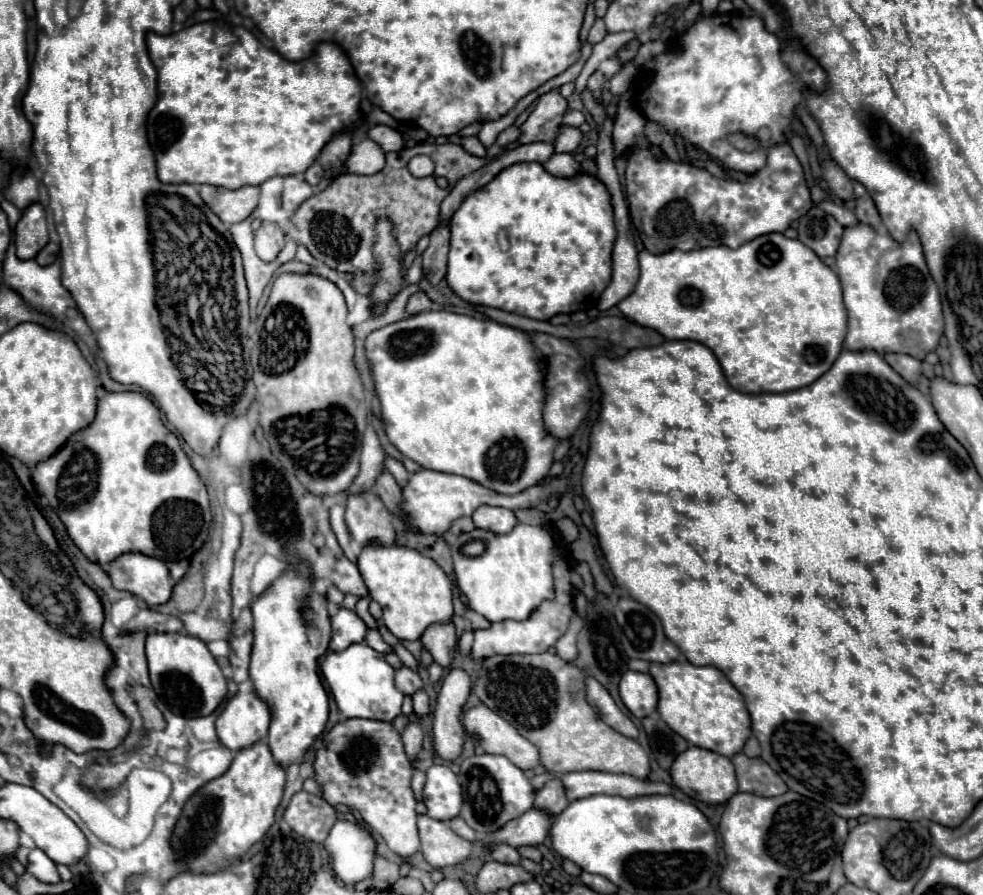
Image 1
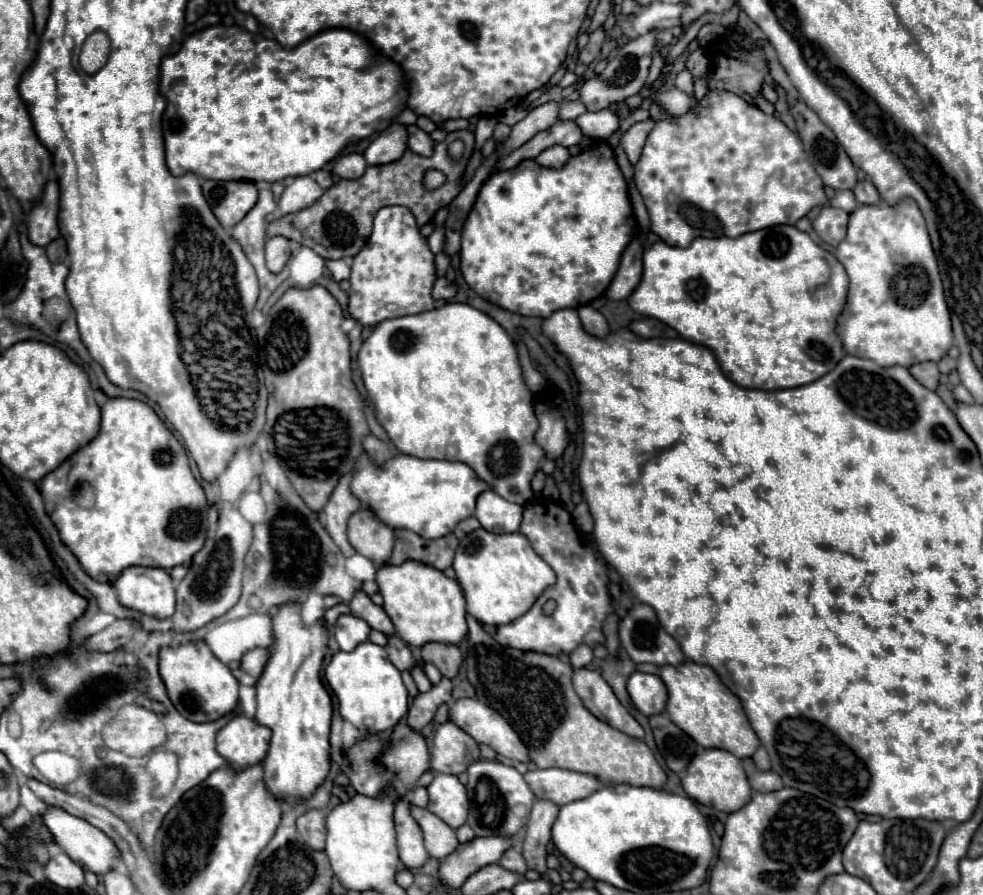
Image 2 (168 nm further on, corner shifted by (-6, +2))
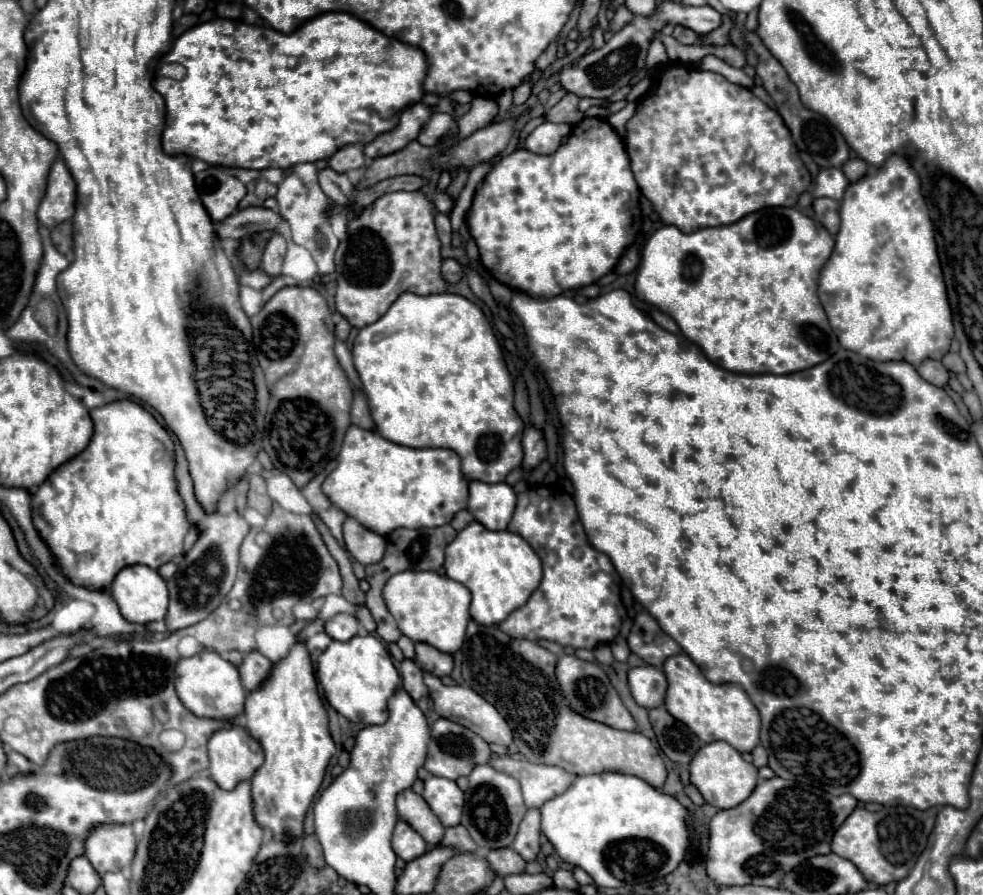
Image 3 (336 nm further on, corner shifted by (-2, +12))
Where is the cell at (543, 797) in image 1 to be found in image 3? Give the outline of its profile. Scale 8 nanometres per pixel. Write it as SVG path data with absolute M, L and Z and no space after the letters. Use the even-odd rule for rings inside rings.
M529 809L519 825L519 833L513 841L513 849L525 859L535 861L539 853L539 837L541 837L541 815L539 809Z

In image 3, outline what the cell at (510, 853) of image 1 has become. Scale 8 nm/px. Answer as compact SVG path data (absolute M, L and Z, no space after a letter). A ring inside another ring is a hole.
M505 847L503 851L491 851L487 855L487 863L491 865L491 869L499 875L499 877L507 877L507 875L517 875L525 871L525 861L519 853L515 853L513 849Z

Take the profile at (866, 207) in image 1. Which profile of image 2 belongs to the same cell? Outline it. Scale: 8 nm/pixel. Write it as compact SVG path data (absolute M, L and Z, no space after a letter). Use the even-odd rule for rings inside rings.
M869 179L859 181L857 187L853 189L853 193L855 193L855 199L857 199L861 205L879 205L879 203L881 203L879 193L877 193L875 185L871 185Z

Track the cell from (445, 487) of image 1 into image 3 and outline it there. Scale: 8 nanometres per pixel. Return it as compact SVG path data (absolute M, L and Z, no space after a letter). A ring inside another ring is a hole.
M351 425L345 433L337 467L327 475L321 489L327 499L345 515L357 519L363 527L377 535L389 535L393 529L407 527L439 527L451 523L457 511L467 507L467 479L461 473L461 459L451 449L411 449L383 439L379 433Z

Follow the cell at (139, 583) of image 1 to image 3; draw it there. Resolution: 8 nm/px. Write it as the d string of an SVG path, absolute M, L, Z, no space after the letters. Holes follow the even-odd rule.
M131 565L119 571L119 575L115 577L111 585L111 597L119 605L121 615L129 623L139 623L139 625L163 619L167 613L167 603L169 603L169 591L163 577L155 569L149 569L143 565Z

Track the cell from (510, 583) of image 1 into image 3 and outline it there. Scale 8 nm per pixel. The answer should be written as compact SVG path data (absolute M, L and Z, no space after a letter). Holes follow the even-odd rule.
M473 521L445 549L445 573L449 579L471 591L471 617L479 625L499 625L515 607L527 603L531 591L539 587L543 577L541 559L531 551L529 543L509 531L487 531Z

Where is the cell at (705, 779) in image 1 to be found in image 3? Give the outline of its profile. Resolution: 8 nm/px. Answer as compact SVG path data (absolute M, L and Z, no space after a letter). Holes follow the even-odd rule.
M713 741L705 747L701 747L695 755L695 759L689 763L691 783L699 789L705 803L717 807L717 809L731 809L743 803L751 791L757 785L757 767L753 763L747 763L737 749L733 749L725 741Z

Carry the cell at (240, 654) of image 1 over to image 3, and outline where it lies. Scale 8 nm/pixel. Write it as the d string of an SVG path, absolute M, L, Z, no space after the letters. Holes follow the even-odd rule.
M257 651L247 653L247 657L243 659L243 665L239 667L239 675L241 675L241 681L247 687L247 691L257 691L269 677L271 667L273 667L273 663L267 657L263 657L261 653L257 653Z

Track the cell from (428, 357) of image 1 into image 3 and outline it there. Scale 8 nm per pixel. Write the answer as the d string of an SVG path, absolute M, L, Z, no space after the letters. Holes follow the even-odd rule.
M405 291L403 295L399 295L399 299L391 305L391 309L379 321L359 329L359 335L355 337L355 343L353 343L353 363L355 363L355 369L357 369L359 379L363 383L363 391L365 391L367 401L369 401L369 411L371 411L371 417L375 421L375 429L385 439L389 439L397 445L405 445L405 447L445 447L445 449L453 449L461 457L461 471L463 471L467 481L479 479L483 483L501 483L501 481L505 481L509 471L513 471L521 465L521 461L523 461L523 449L521 449L523 421L519 419L519 415L513 409L511 375L505 367L503 353L501 353L501 347L499 347L497 337L493 333L493 327L485 319L483 311L475 303L471 303L469 299L465 299L461 295L453 295L453 293L417 295L417 293L411 293L411 291Z

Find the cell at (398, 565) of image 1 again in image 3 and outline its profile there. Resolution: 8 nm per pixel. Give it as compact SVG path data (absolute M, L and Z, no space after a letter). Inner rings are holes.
M403 571L387 581L383 599L389 613L395 617L401 633L407 635L411 641L433 645L435 649L449 655L461 649L469 623L471 603L471 593L461 583L433 571Z

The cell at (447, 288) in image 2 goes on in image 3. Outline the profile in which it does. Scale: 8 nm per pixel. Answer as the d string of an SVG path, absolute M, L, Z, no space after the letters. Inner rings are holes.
M445 259L441 271L443 271L443 279L451 285L461 279L461 265L455 259Z

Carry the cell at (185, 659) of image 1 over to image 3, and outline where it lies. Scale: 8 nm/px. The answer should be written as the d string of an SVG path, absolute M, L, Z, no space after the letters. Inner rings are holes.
M201 651L195 657L181 659L179 667L175 667L175 689L183 705L193 711L197 717L231 721L243 713L245 705L245 689L241 685L241 677L235 665L225 661L215 651Z

